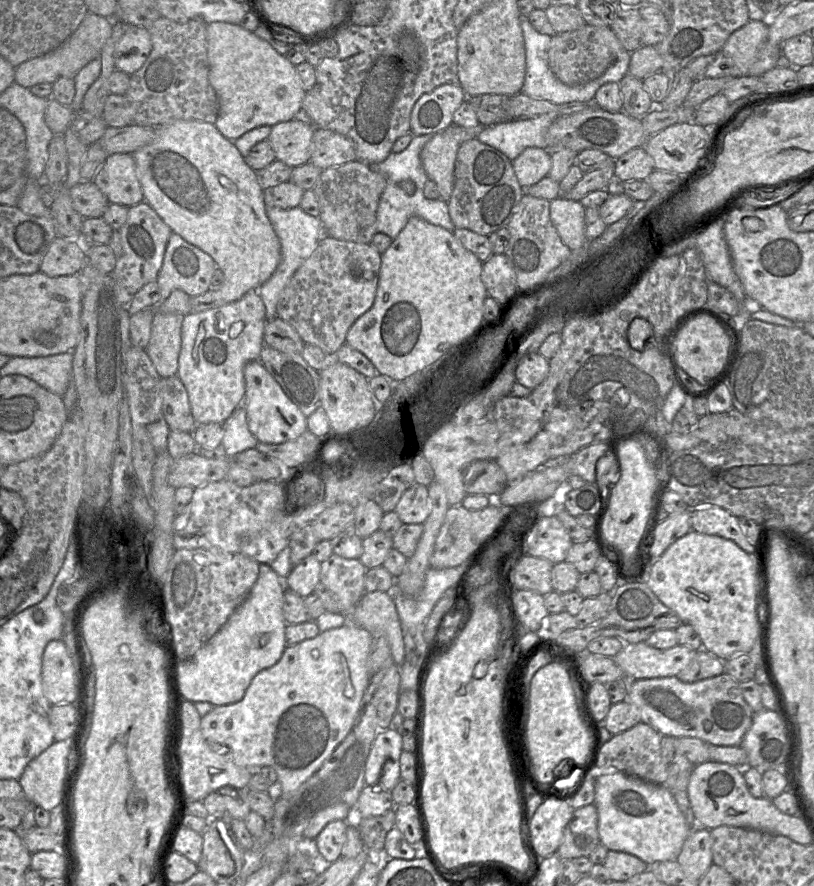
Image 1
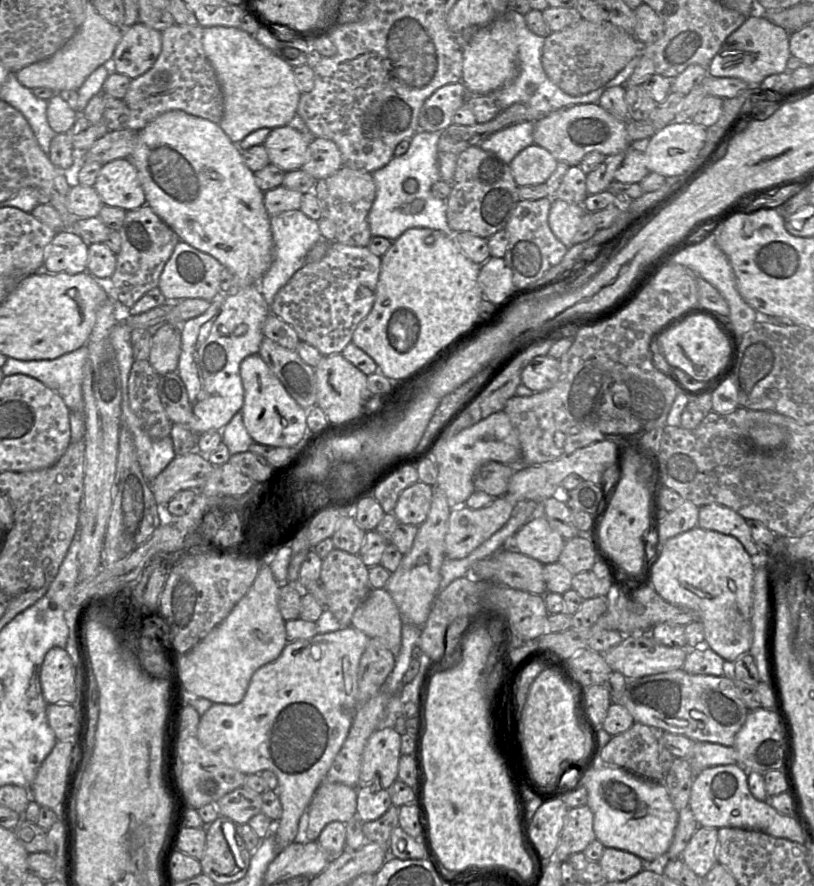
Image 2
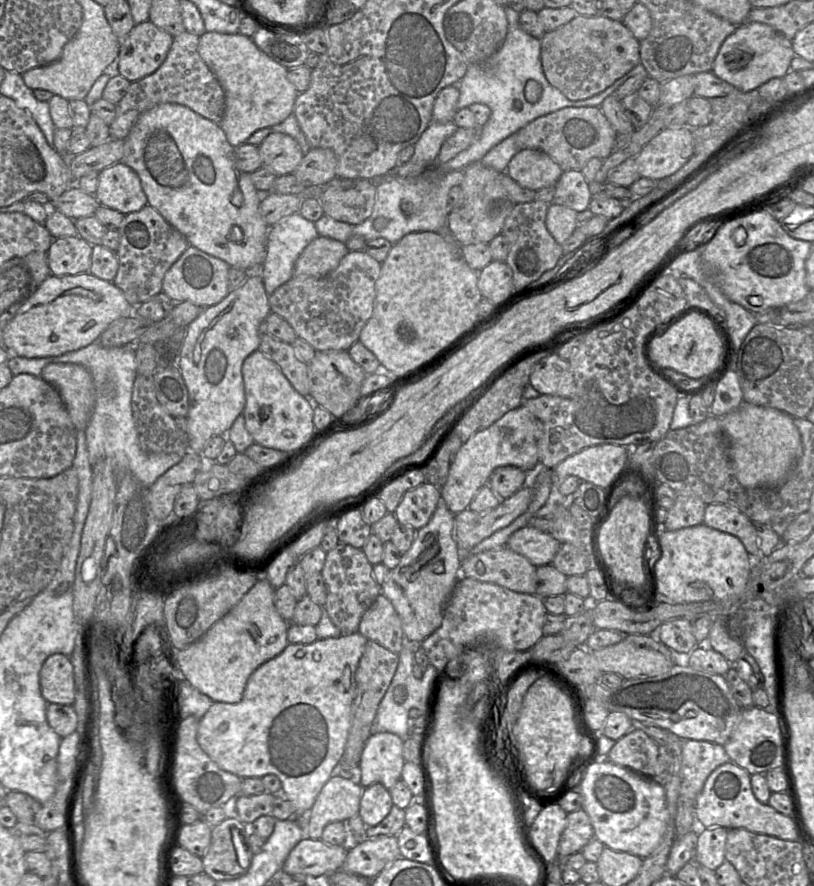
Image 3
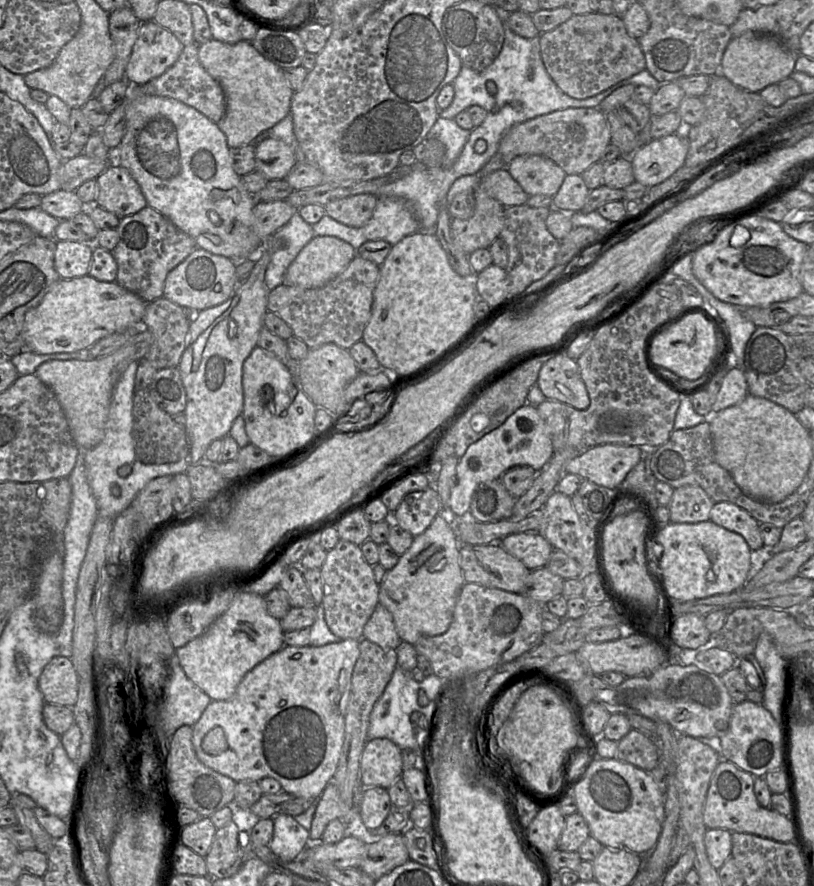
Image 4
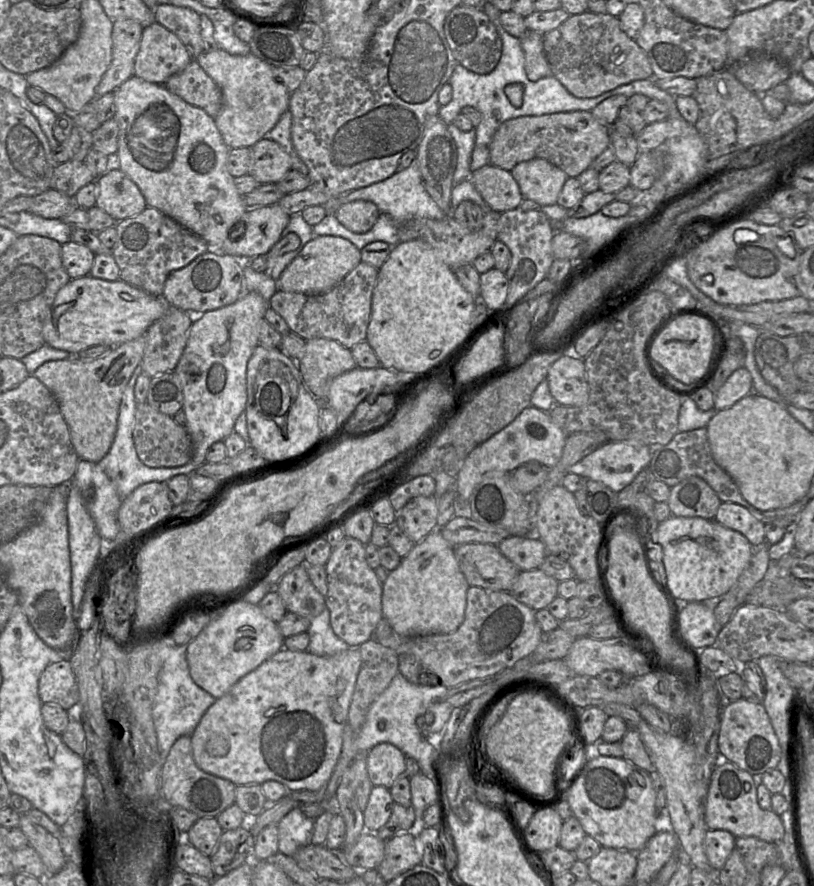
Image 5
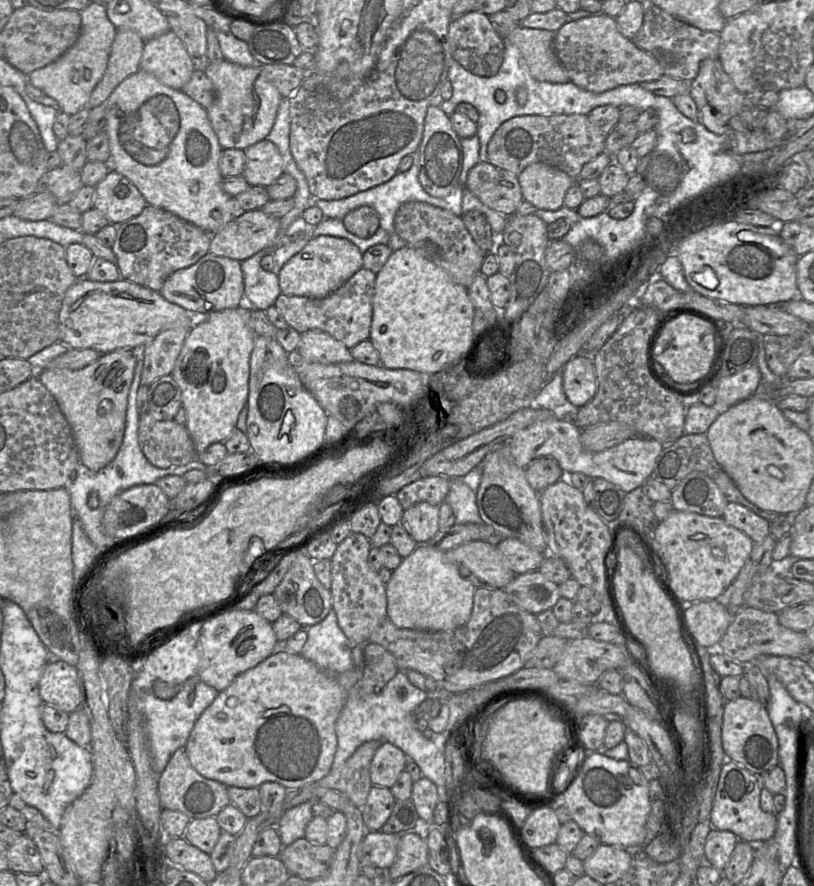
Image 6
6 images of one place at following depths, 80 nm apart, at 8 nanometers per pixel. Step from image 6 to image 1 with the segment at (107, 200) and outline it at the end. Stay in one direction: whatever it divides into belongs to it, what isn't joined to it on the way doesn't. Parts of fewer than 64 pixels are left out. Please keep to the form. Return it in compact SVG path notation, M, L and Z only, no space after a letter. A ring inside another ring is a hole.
M132 154L109 155L92 181L110 204L131 207L144 201Z

